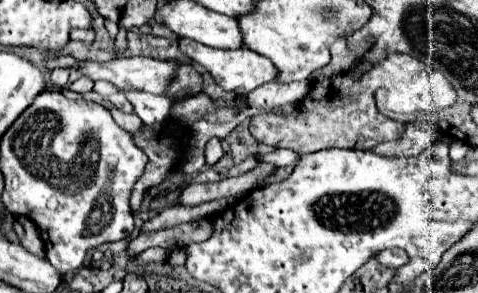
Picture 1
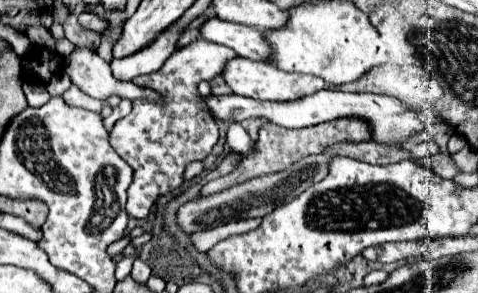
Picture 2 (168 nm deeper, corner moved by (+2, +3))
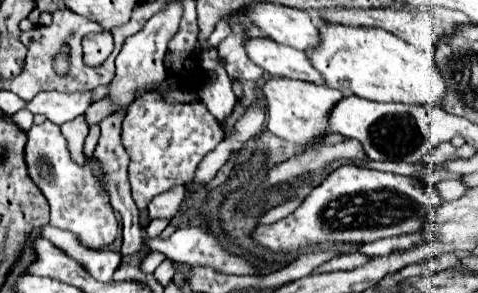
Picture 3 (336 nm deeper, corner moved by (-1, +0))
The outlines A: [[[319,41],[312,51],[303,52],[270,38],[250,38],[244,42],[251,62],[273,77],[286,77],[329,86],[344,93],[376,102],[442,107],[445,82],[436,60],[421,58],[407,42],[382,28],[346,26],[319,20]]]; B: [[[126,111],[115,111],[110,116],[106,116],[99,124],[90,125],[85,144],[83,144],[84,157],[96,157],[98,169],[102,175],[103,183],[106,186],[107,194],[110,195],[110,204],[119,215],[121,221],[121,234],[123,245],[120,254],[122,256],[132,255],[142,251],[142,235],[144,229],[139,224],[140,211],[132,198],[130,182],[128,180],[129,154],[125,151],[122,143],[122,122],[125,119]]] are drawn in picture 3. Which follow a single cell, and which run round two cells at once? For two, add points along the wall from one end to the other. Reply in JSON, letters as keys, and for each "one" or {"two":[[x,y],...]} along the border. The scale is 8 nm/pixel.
{"A":{"two":[[306,53],[308,61],[319,73],[324,84]]},"B":{"two":[[99,124],[100,134],[93,151],[94,154]]}}

